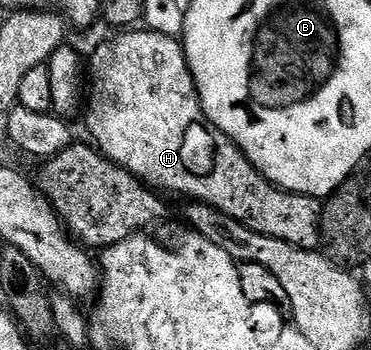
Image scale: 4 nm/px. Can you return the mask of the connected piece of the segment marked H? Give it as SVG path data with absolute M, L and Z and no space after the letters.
M126 30L121 34L115 35L118 36L115 40L110 40L107 44L100 45L91 54L90 64L88 60L88 99L84 104L84 117L86 116L86 128L90 131L91 138L89 137L89 139L92 141L93 147L97 148L103 156L106 156L111 163L118 164L121 168L127 168L137 180L142 181L146 185L147 189L157 189L162 194L171 192L174 196L187 196L185 198L187 201L212 206L228 218L236 218L236 222L248 226L248 230L256 230L268 238L280 238L284 242L288 242L293 248L317 249L322 242L323 201L313 196L301 196L295 192L283 192L276 185L269 184L254 169L252 162L248 162L246 155L207 118L206 111L203 110L202 103L198 100L198 89L194 87L194 75L190 73L190 64L186 60L186 50L182 47L181 43L175 37L165 36L164 34L149 30L141 30L142 32L134 31L138 30Z

